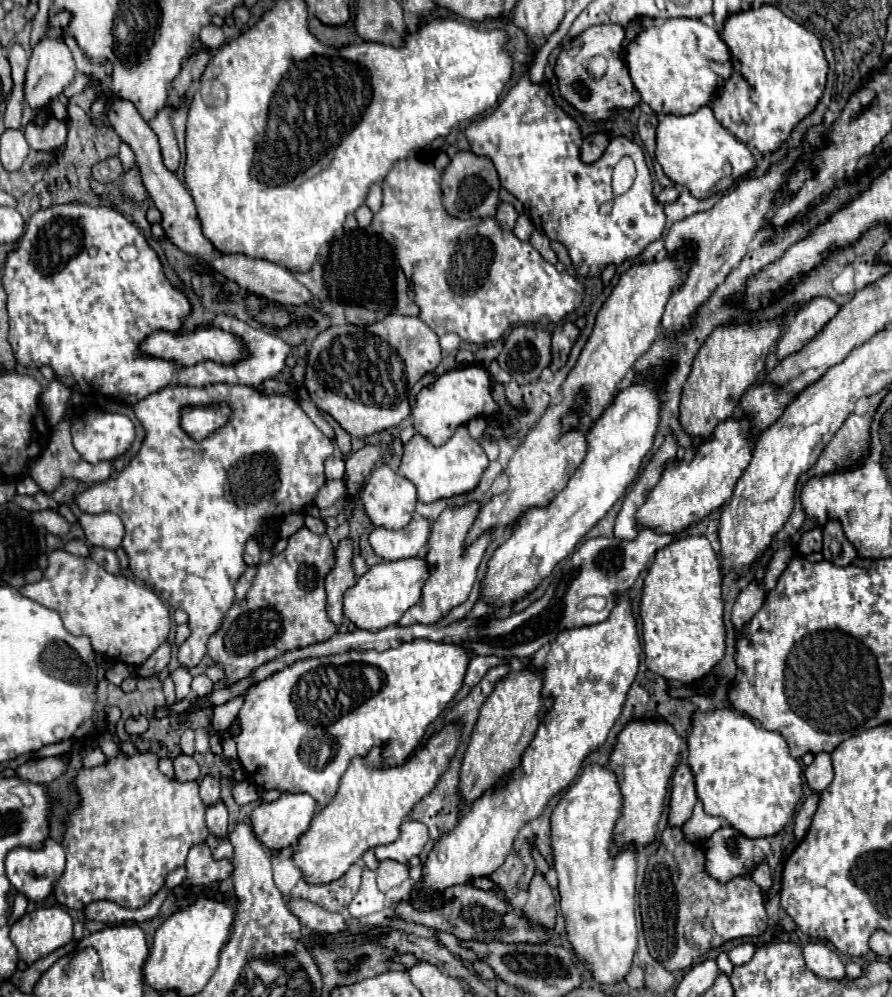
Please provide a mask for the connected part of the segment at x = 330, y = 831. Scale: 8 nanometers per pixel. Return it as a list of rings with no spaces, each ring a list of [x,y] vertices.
[[[447,722],[399,766],[383,766],[381,746],[375,746],[363,758],[353,758],[335,798],[315,814],[309,830],[299,838],[293,860],[303,870],[305,880],[311,884],[337,880],[367,850],[395,842],[399,838],[399,826],[411,814],[413,806],[435,788],[441,774],[449,768],[459,742],[461,724]]]

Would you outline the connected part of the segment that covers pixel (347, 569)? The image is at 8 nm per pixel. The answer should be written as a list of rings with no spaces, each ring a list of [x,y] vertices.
[[[343,540],[337,548],[335,568],[325,578],[325,592],[327,592],[327,616],[335,626],[343,624],[343,594],[351,588],[357,578],[351,568],[353,558],[353,544],[351,540]]]

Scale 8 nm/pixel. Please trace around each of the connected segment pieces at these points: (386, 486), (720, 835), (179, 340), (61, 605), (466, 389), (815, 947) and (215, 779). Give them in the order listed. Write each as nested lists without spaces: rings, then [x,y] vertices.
[[[377,464],[373,468],[365,488],[361,490],[361,500],[363,500],[367,516],[371,518],[371,522],[375,526],[383,526],[389,530],[401,530],[401,528],[405,528],[405,524],[409,524],[409,520],[415,514],[417,492],[415,492],[415,486],[411,480],[399,476],[387,464]]]
[[[723,826],[705,842],[705,872],[721,882],[729,882],[733,876],[751,876],[769,850],[765,838],[751,840],[735,828]]]
[[[203,326],[195,332],[181,332],[181,334],[155,332],[141,344],[141,352],[151,354],[151,356],[159,356],[159,358],[165,358],[165,360],[175,360],[181,366],[193,366],[193,364],[199,364],[203,360],[233,364],[233,362],[247,356],[245,346],[239,342],[239,338],[235,338],[229,332],[223,332],[221,328],[209,328],[209,326]]]
[[[65,550],[49,552],[49,568],[41,582],[23,586],[21,594],[59,612],[71,634],[89,636],[93,648],[115,662],[141,666],[169,636],[171,618],[161,598],[149,586],[109,574],[89,556],[81,558]]]
[[[471,364],[465,368],[455,368],[437,376],[431,386],[423,386],[417,394],[417,404],[413,412],[413,428],[425,436],[433,446],[441,446],[453,436],[459,426],[469,424],[475,418],[485,418],[489,426],[497,424],[499,428],[507,428],[509,418],[501,420],[501,408],[491,396],[491,380],[483,366]]]
[[[821,942],[803,944],[803,956],[805,956],[807,968],[821,978],[839,980],[845,976],[845,966],[843,966],[841,958],[829,946],[825,946]]]
[[[207,774],[203,780],[201,780],[201,800],[205,804],[215,804],[219,800],[219,792],[221,792],[221,786],[219,786],[219,776],[211,776]]]

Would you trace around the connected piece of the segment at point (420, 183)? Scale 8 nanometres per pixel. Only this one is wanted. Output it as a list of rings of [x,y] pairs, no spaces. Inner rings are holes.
[[[405,158],[393,164],[383,184],[383,206],[373,216],[371,230],[383,236],[393,246],[396,262],[401,268],[413,270],[409,296],[421,308],[419,318],[435,332],[455,332],[465,342],[487,344],[499,340],[507,330],[527,324],[559,322],[569,312],[577,310],[583,300],[583,284],[569,274],[559,274],[553,264],[529,244],[521,242],[513,232],[501,230],[493,218],[459,220],[445,212],[441,191],[441,172],[433,162]]]

